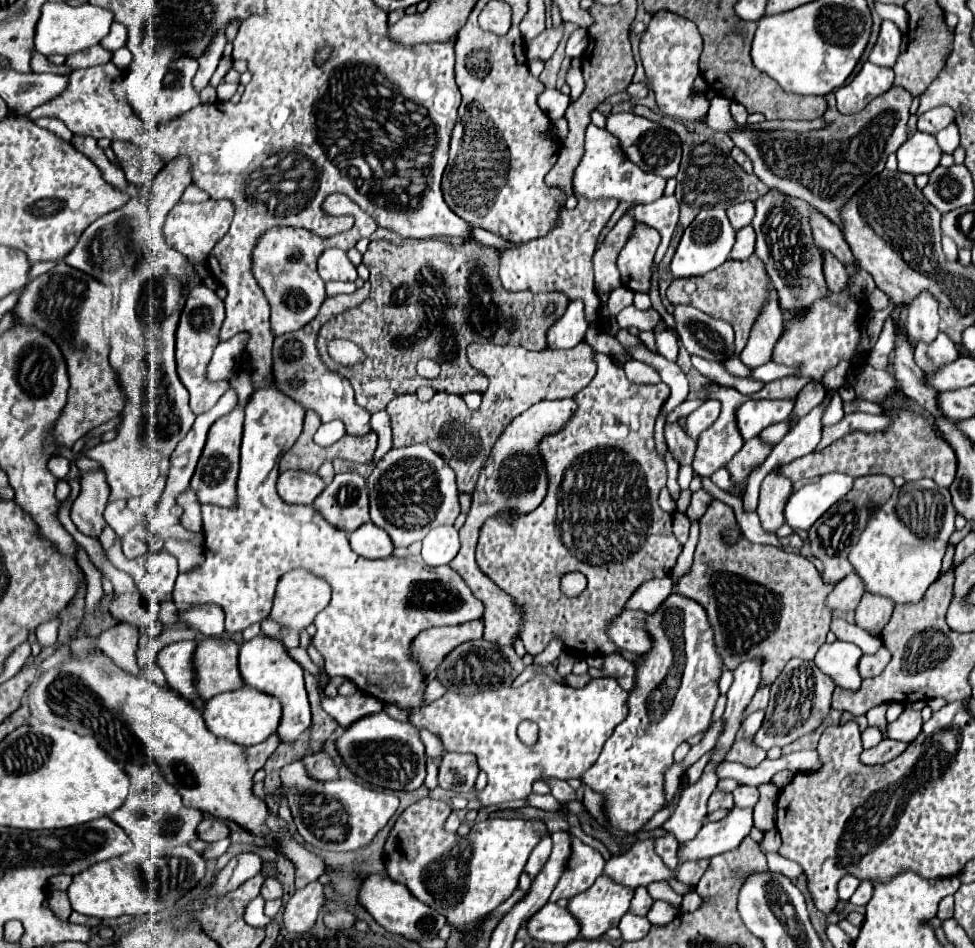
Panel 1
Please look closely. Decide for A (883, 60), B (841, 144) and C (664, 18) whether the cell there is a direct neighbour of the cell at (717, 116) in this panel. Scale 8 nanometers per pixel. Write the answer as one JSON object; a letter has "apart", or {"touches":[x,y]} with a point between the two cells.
{"A":"apart","B":{"touches":[732,118]},"C":{"touches":[708,109]}}

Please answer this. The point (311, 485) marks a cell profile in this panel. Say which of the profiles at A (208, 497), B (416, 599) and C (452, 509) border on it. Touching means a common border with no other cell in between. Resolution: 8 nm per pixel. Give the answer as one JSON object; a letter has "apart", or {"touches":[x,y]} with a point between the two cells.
{"A":"apart","B":{"touches":[283,499]},"C":"apart"}

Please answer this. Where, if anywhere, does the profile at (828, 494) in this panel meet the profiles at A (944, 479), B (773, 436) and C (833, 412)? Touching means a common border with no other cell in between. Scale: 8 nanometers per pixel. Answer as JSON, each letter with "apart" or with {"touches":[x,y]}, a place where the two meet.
{"A":{"touches":[833,472]},"B":"apart","C":"apart"}

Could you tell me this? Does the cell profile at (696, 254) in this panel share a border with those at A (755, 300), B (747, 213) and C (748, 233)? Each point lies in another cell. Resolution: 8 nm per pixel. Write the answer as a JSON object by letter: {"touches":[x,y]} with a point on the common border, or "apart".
{"A":{"touches":[704,274]},"B":{"touches":[729,221]},"C":{"touches":[733,244]}}

